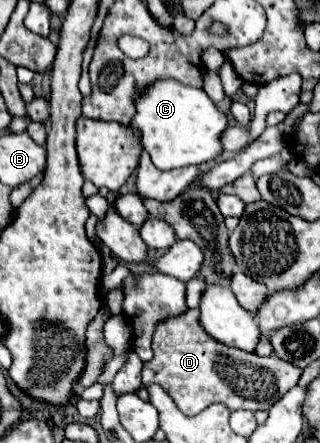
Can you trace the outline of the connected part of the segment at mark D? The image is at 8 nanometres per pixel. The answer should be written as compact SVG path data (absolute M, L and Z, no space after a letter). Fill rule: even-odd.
M187 310L181 316L173 316L171 320L161 320L161 324L157 324L153 332L151 348L153 358L143 366L143 386L161 384L161 388L165 388L165 392L173 398L173 402L185 416L199 414L201 410L217 402L225 404L229 410L269 410L289 388L297 384L301 376L301 368L277 358L275 354L257 356L255 352L245 352L219 344L199 326L199 310Z

